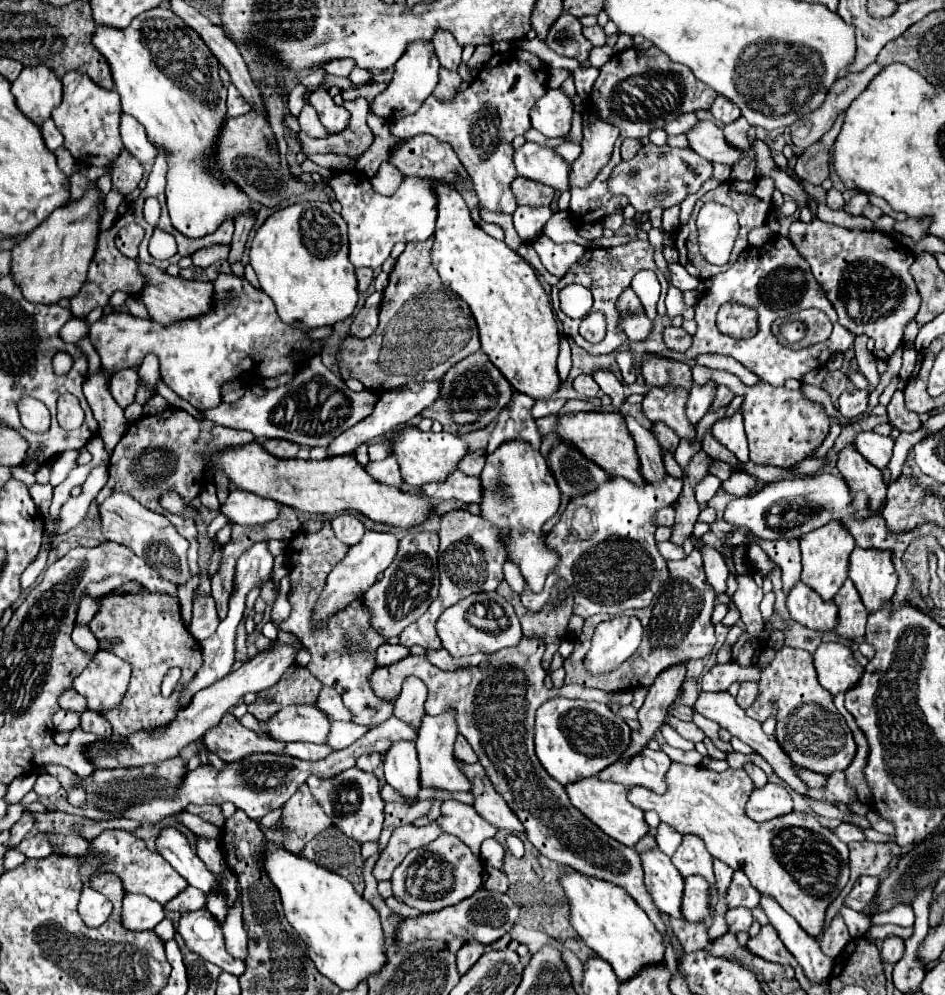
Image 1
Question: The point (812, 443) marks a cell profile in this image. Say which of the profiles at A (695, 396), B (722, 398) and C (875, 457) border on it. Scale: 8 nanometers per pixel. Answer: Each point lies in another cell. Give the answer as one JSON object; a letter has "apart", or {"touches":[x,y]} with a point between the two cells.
{"A":{"touches":[704,383]},"B":{"touches":[728,388]},"C":"apart"}

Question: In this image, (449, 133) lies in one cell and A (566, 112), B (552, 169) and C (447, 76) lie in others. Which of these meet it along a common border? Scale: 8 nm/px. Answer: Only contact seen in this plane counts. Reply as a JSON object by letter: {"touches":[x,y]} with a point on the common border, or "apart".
{"A":{"touches":[533,106]},"B":{"touches":[513,163]},"C":{"touches":[442,99]}}

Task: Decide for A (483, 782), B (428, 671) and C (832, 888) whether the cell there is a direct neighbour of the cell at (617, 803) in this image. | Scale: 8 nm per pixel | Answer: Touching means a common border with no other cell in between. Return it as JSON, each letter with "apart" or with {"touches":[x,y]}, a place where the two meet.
{"A":"apart","B":{"touches":[594,822]},"C":{"touches":[632,803]}}

